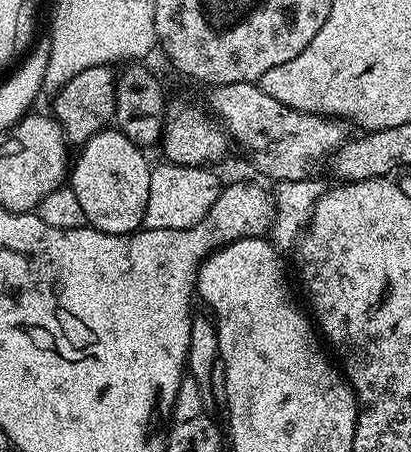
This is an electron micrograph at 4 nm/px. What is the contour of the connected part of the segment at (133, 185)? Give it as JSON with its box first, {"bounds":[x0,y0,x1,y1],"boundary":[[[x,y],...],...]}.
{"bounds":[70,128,152,235],"boundary":[[[117,128],[99,130],[90,140],[79,147],[80,155],[75,155],[70,166],[70,189],[78,196],[80,213],[83,221],[93,230],[101,230],[107,234],[132,235],[144,225],[144,213],[147,201],[150,200],[150,184],[152,166],[143,149],[135,146],[127,136]]]}

